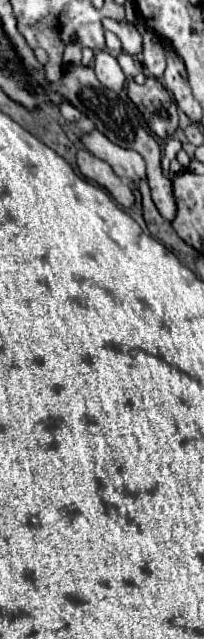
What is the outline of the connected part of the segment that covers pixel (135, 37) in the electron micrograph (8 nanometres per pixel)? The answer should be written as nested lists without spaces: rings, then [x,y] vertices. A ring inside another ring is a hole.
[[[106,18],[104,28],[118,34],[118,38],[122,40],[122,50],[126,54],[136,56],[142,52],[142,34],[136,30],[136,26],[128,24],[128,22],[114,22],[114,20]]]

